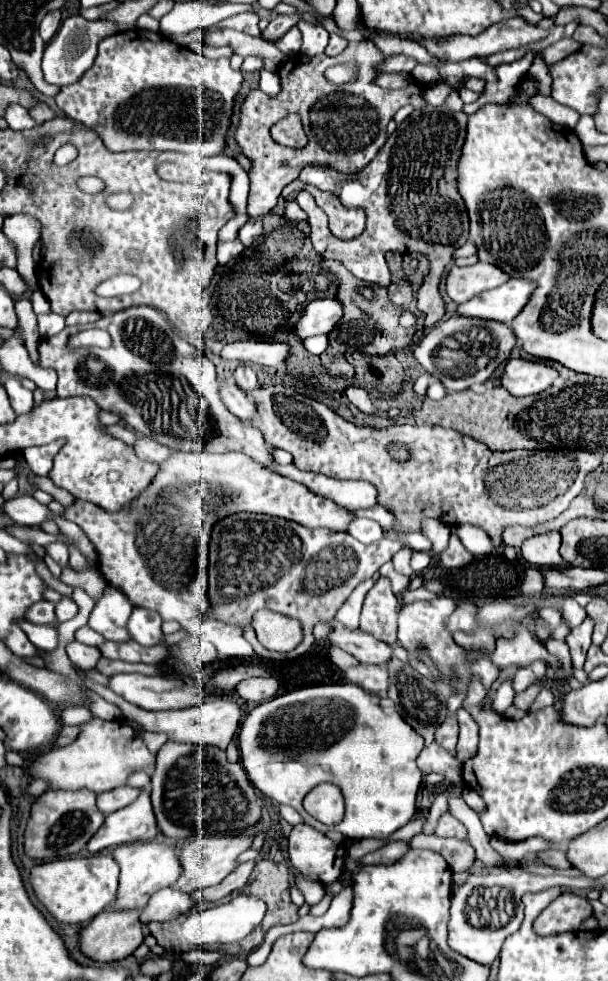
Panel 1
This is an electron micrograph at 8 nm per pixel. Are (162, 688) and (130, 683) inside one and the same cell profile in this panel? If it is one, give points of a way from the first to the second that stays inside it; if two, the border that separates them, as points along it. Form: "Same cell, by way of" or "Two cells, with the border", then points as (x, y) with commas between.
Same cell, by way of (155, 686)

